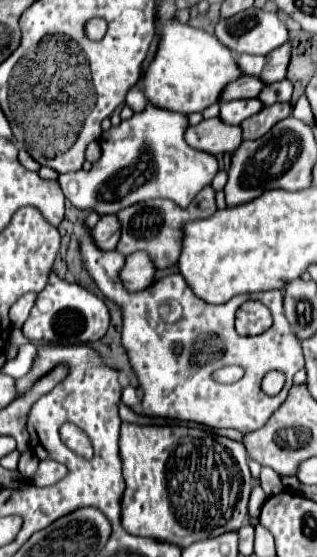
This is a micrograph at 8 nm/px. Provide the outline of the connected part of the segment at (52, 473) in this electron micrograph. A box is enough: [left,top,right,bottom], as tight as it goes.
[33,460,67,486]

